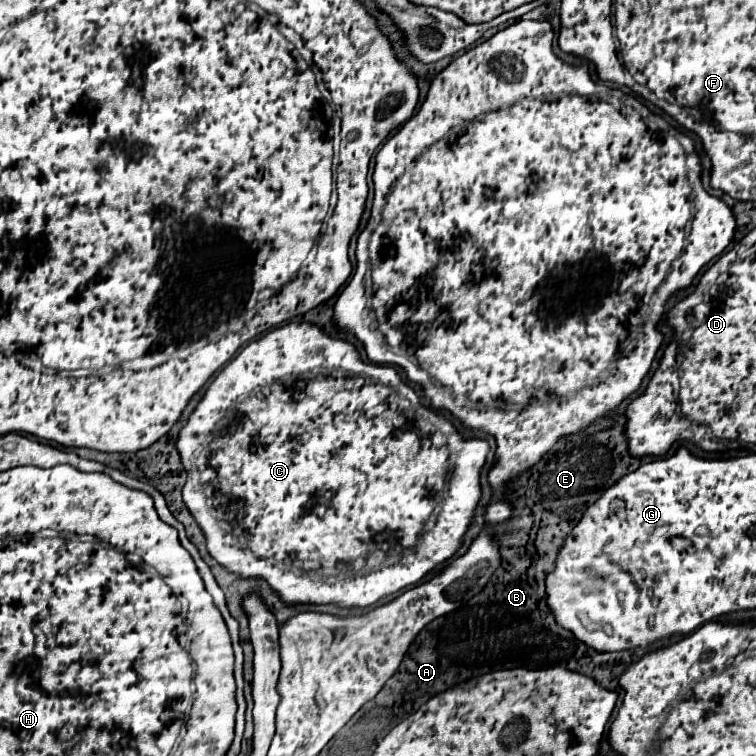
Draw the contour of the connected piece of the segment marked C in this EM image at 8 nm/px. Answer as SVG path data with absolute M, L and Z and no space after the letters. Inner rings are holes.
M309 323L283 325L279 329L265 333L261 339L249 343L233 361L229 361L219 371L219 375L215 377L215 381L207 389L205 399L197 405L197 409L191 413L187 425L181 429L179 439L177 439L177 449L181 453L181 461L183 461L185 469L189 473L187 483L183 487L183 501L189 507L189 511L193 513L193 517L197 519L199 527L203 529L211 557L217 563L221 563L223 567L227 567L231 573L241 575L241 578L267 579L271 589L277 591L285 603L289 603L289 605L337 603L341 607L373 605L389 593L395 593L403 587L419 583L431 569L435 569L437 565L443 565L447 559L451 559L459 541L461 541L461 535L465 535L465 531L473 519L473 509L481 497L479 473L481 473L481 467L485 465L485 457L489 451L487 441L461 439L461 435L455 431L455 427L445 417L435 419L435 425L433 425L431 421L427 421L425 415L427 415L427 407L417 397L417 393L407 383L403 383L403 379L397 375L397 371L393 367L363 363L351 343L337 339L337 337L329 337L315 325L309 325ZM377 534L382 536L381 541L378 538L377 547L367 557L369 551L373 549L373 537ZM269 559L275 559L277 563L269 561ZM287 561L291 563L291 567L299 567L299 569L287 569L285 567ZM339 561L354 561L350 572L344 574L341 571L335 575L337 573L335 565ZM319 567L325 569L325 577L321 575Z

